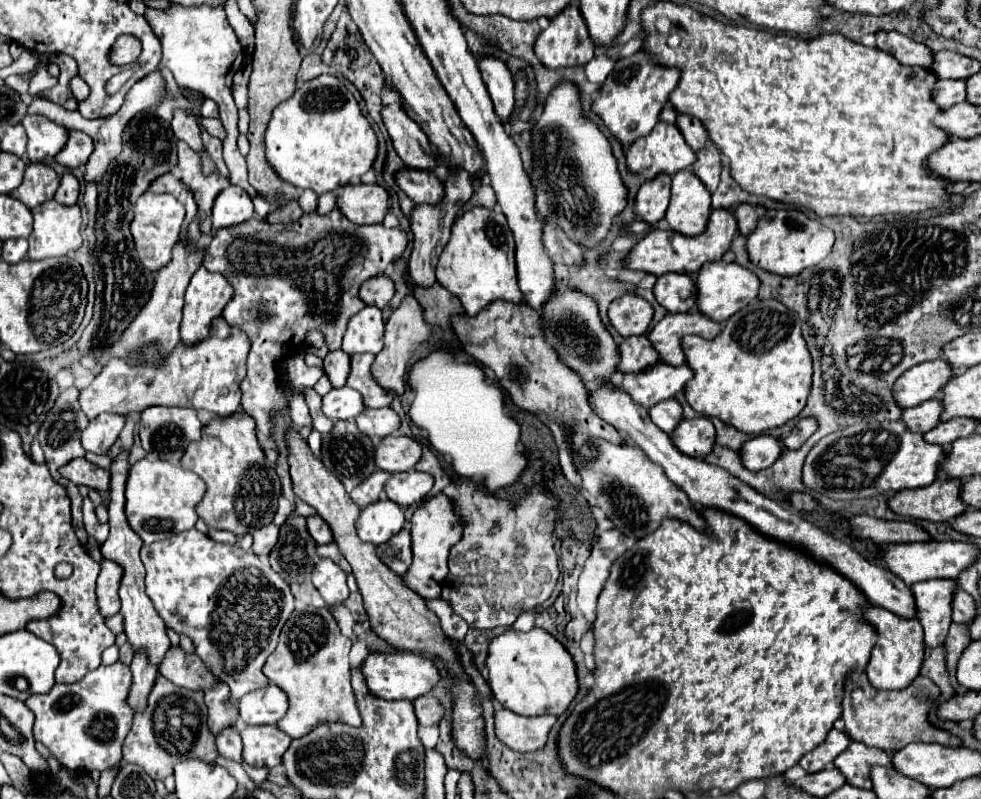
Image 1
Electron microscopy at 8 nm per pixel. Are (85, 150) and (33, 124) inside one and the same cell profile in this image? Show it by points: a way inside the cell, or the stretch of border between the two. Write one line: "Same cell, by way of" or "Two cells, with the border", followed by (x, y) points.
Two cells, with the border (55, 159), (58, 152), (68, 142), (69, 130)

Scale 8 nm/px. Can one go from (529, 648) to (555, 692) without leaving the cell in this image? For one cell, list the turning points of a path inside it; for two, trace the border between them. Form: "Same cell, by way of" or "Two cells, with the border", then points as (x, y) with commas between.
Same cell, by way of (546, 664)

